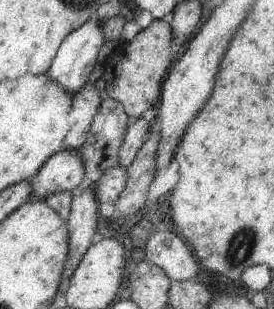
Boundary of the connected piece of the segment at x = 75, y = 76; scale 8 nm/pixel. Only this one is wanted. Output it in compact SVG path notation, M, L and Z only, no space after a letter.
M98 18L86 21L81 28L75 29L63 40L58 55L46 73L69 93L74 95L81 91L81 87L89 79L89 73L93 71L93 63L97 63L103 35L106 35L106 31Z

